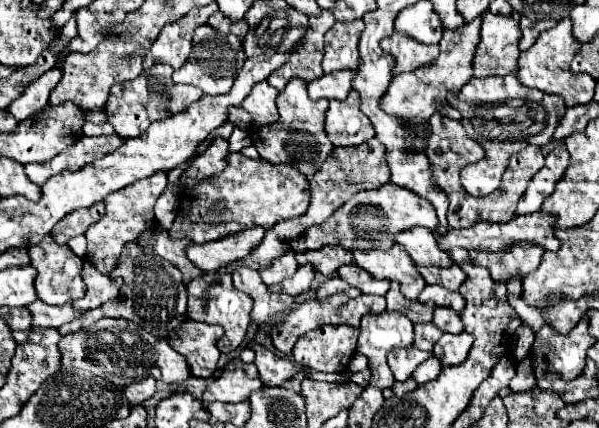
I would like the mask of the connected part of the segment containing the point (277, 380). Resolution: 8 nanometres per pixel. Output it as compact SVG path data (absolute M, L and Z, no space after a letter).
M250 342L248 348L252 348L256 352L254 364L258 366L260 380L264 382L264 386L282 386L286 380L290 380L290 378L294 378L298 374L309 377L312 372L310 368L274 356L274 352L270 352L268 348L264 348L264 346L256 344L256 342Z

